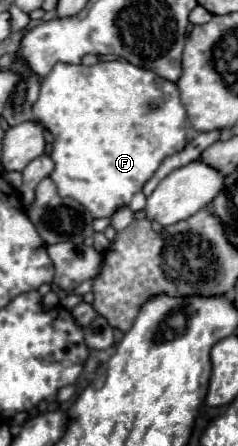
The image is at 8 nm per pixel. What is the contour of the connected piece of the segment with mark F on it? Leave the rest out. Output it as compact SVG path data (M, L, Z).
M127 60L97 62L93 66L59 62L53 66L51 74L41 80L39 98L31 108L35 120L55 138L49 154L55 162L55 170L49 178L63 198L75 198L91 210L93 218L109 218L115 210L129 206L131 196L141 192L143 184L155 174L163 158L183 150L187 144L187 112L179 100L177 86Z

